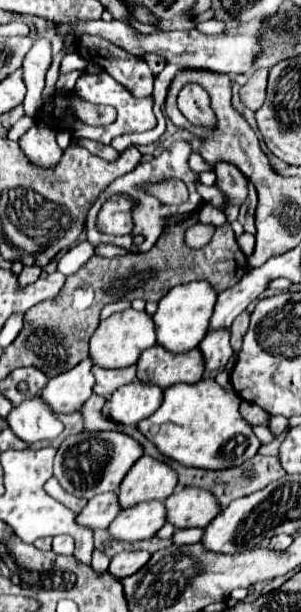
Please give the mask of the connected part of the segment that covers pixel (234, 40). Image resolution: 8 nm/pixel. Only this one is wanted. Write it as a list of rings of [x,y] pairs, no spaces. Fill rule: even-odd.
[[[87,19],[87,21],[73,21],[69,25],[55,25],[57,35],[65,41],[67,35],[75,35],[83,37],[85,33],[93,33],[99,37],[105,37],[107,41],[115,43],[117,47],[125,49],[125,51],[135,55],[143,56],[150,52],[157,52],[167,59],[165,69],[155,77],[155,91],[153,91],[153,111],[157,117],[157,125],[145,133],[133,133],[133,135],[119,135],[111,141],[111,147],[115,147],[117,151],[127,149],[129,145],[151,145],[157,143],[159,137],[165,133],[165,115],[161,111],[165,97],[167,97],[167,89],[171,85],[171,79],[175,77],[177,71],[181,69],[211,69],[211,71],[219,71],[219,73],[229,73],[229,75],[239,75],[239,73],[249,73],[255,67],[257,57],[263,51],[263,41],[261,35],[205,35],[199,29],[189,29],[189,33],[181,33],[181,31],[169,31],[169,33],[139,33],[135,29],[131,29],[129,25],[121,23],[121,21],[103,21],[103,19]]]

